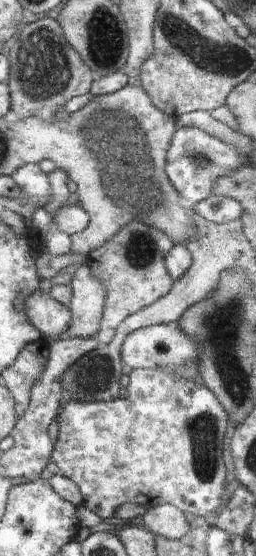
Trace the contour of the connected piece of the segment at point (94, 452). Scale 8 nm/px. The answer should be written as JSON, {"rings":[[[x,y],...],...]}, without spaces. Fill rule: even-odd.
{"rings":[[[165,368],[132,369],[129,374],[129,385],[127,386],[127,398],[118,397],[118,400],[111,401],[75,401],[70,399],[63,402],[55,420],[58,422],[58,440],[54,444],[49,462],[54,462],[60,470],[60,474],[68,477],[81,492],[83,506],[98,514],[102,520],[114,516],[116,509],[123,504],[142,504],[146,508],[151,506],[169,504],[174,505],[187,516],[190,514],[208,514],[220,504],[220,496],[224,490],[224,478],[226,478],[226,468],[222,460],[222,448],[224,448],[224,433],[230,417],[226,409],[219,402],[218,397],[207,387],[202,386],[202,382],[196,379],[188,379],[185,386],[181,386],[178,381],[179,376]]]}

